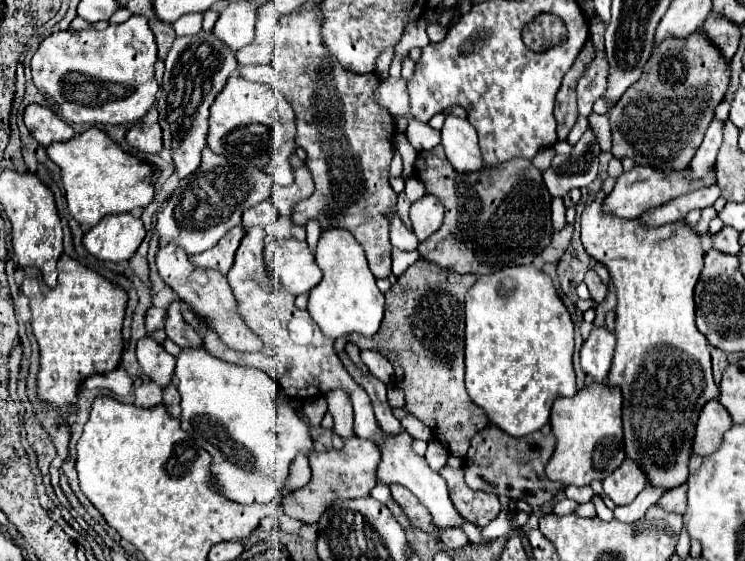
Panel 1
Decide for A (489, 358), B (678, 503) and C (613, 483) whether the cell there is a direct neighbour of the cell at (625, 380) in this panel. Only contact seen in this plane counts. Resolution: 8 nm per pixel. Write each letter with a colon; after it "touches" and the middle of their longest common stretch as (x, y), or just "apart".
A: apart
B: touches (676, 487)
C: touches (640, 469)

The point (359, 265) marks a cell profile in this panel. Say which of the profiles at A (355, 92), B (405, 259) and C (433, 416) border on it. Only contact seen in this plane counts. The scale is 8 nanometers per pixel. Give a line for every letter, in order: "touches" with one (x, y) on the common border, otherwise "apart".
A: touches (358, 243)
B: apart
C: touches (381, 321)

